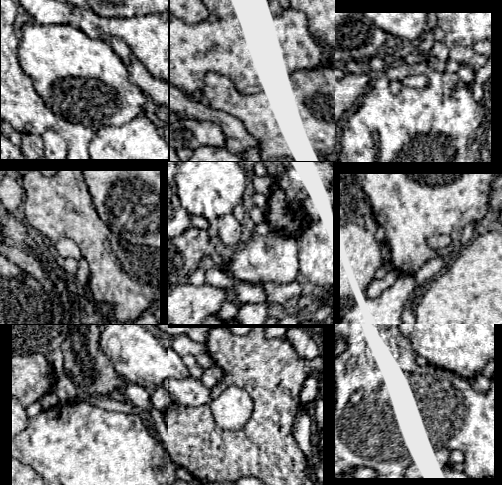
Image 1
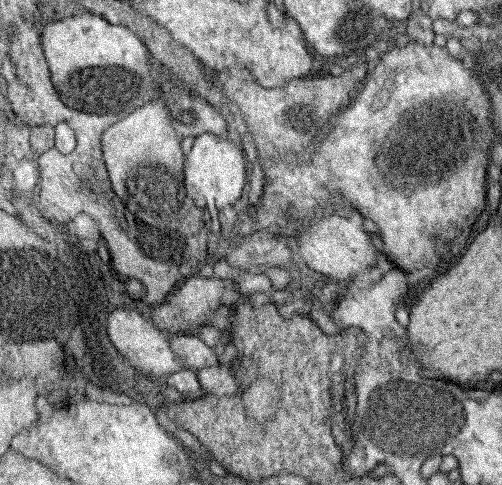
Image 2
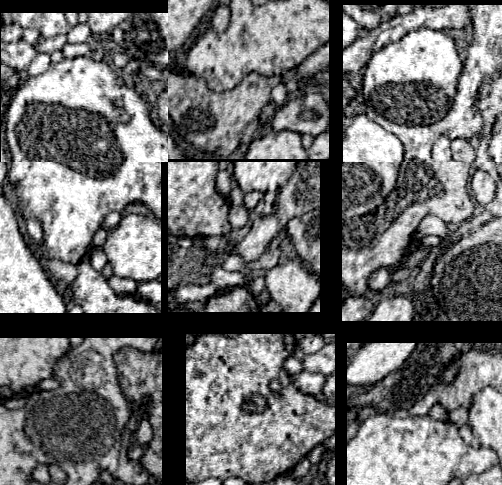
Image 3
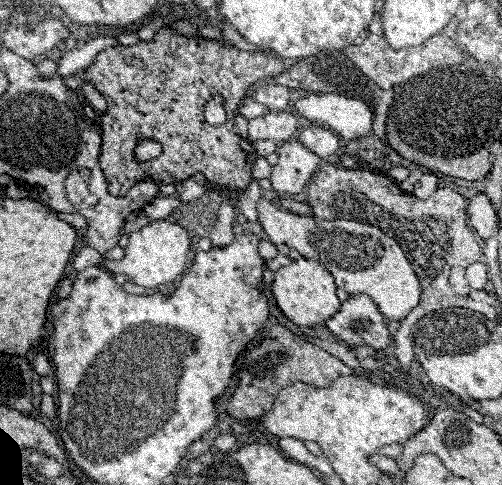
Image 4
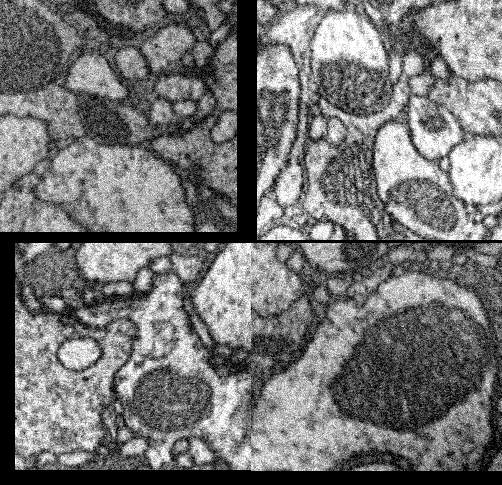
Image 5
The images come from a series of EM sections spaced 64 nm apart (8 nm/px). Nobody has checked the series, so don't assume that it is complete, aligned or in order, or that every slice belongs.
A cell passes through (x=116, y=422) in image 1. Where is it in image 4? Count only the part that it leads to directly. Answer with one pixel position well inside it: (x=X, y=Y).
(x=295, y=8)

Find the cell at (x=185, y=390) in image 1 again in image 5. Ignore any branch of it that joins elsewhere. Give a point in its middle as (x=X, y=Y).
(x=184, y=109)

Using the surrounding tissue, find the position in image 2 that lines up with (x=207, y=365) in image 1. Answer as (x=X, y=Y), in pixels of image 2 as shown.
(x=236, y=353)

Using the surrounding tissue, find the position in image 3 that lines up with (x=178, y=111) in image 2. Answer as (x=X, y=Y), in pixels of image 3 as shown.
(x=315, y=111)

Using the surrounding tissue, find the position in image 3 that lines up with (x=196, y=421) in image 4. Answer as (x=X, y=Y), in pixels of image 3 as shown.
(x=137, y=105)

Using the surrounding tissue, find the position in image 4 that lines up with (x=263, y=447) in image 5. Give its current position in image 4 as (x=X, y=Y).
(x=246, y=261)

